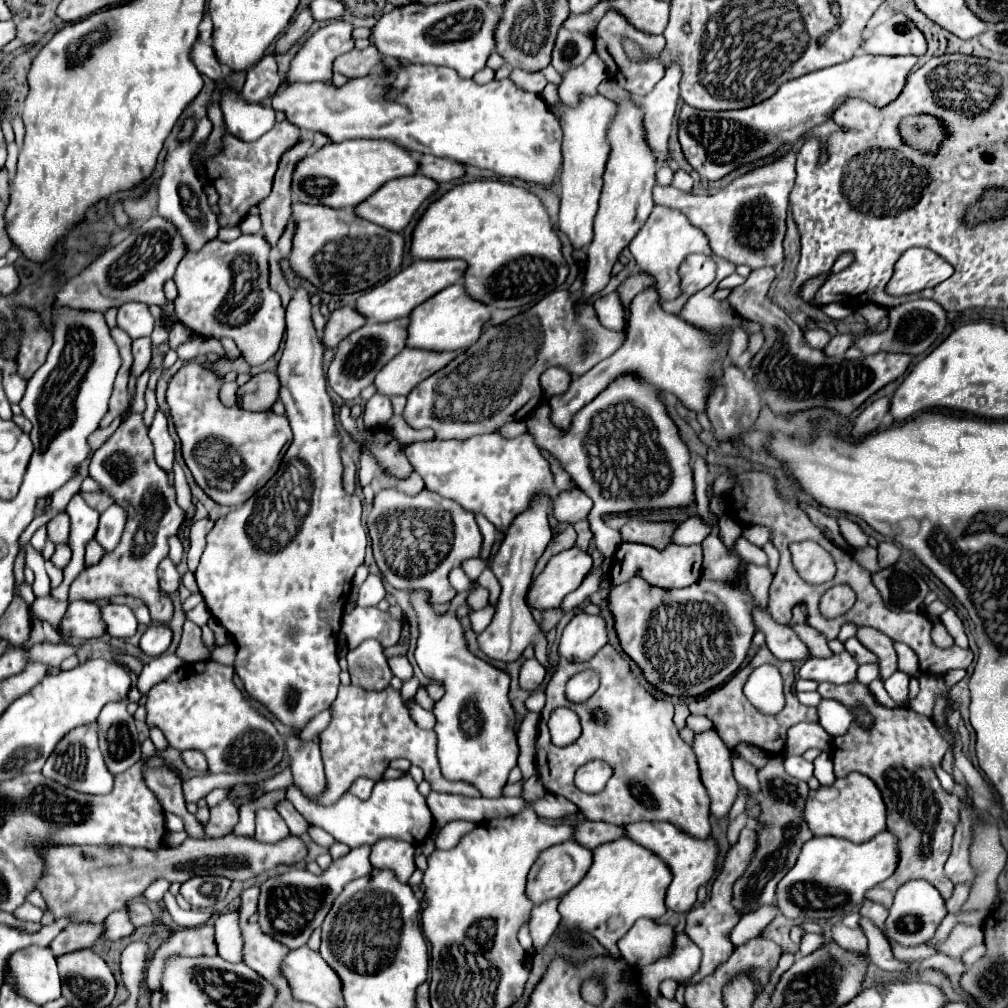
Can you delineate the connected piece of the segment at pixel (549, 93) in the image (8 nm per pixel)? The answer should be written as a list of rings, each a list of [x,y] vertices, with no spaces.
[[[546,84],[546,88],[542,90],[542,100],[550,106],[550,108],[554,108],[556,104],[560,104],[560,96],[558,96],[558,90],[556,90],[556,86],[554,84]]]

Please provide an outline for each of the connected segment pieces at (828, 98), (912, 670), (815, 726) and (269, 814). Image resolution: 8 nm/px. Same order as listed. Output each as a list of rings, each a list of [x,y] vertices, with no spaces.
[[[852,56],[850,60],[846,60],[842,64],[834,64],[830,68],[822,68],[822,70],[804,74],[802,78],[784,82],[784,86],[780,86],[774,96],[770,96],[768,100],[764,100],[760,104],[748,106],[748,108],[724,110],[724,112],[704,112],[704,110],[690,108],[688,104],[682,104],[682,114],[678,116],[678,140],[682,146],[682,154],[688,160],[688,164],[700,174],[700,178],[720,180],[722,176],[736,170],[738,166],[744,166],[752,160],[768,156],[768,154],[776,152],[784,142],[792,144],[798,136],[808,134],[814,126],[826,122],[832,116],[834,108],[840,102],[844,102],[846,98],[856,96],[874,106],[890,104],[900,94],[904,80],[916,62],[918,62],[916,56]]]
[[[894,644],[894,650],[898,654],[898,668],[902,672],[908,672],[912,678],[918,678],[920,676],[918,656],[906,644]]]
[[[800,722],[788,730],[786,752],[788,754],[804,754],[808,748],[830,750],[832,736],[818,722]]]
[[[276,808],[256,810],[256,840],[264,844],[276,844],[290,836],[290,828]]]

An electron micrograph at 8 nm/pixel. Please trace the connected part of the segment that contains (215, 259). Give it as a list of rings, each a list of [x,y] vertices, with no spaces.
[[[242,234],[232,242],[220,242],[216,238],[200,252],[184,256],[174,274],[178,288],[178,296],[174,300],[176,320],[202,338],[232,338],[240,348],[242,358],[250,362],[250,366],[260,366],[276,354],[286,328],[280,296],[268,288],[268,254],[268,242],[260,234]]]

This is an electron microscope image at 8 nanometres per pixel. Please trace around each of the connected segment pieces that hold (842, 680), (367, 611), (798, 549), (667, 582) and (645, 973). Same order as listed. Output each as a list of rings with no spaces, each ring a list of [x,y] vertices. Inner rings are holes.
[[[844,650],[838,656],[830,656],[830,658],[808,658],[800,670],[798,676],[800,678],[808,678],[808,680],[816,680],[816,682],[832,682],[832,684],[846,684],[852,682],[856,678],[856,660],[852,660],[852,656]]]
[[[356,606],[350,614],[344,614],[344,618],[342,618],[342,632],[348,638],[348,648],[356,648],[362,640],[368,640],[368,638],[378,640],[382,646],[394,646],[400,638],[400,628],[402,628],[402,622],[394,620],[388,612],[380,612],[378,608]]]
[[[816,542],[792,544],[790,552],[792,552],[794,568],[808,584],[824,584],[834,578],[836,574],[834,560]]]
[[[622,542],[612,558],[610,578],[612,578],[612,586],[618,586],[638,574],[650,586],[658,586],[658,588],[666,588],[666,590],[668,588],[686,588],[700,578],[700,564],[702,564],[702,548],[696,544],[694,546],[670,544],[664,550],[656,550],[656,548],[644,546],[644,544]]]
[[[676,934],[670,954],[660,956],[660,960],[652,962],[642,970],[642,982],[648,1000],[654,1002],[660,996],[658,986],[662,980],[672,978],[676,982],[682,982],[698,970],[698,964],[700,964],[698,946],[686,934]]]

